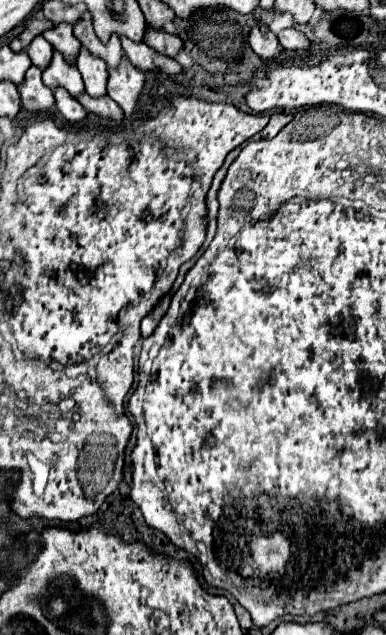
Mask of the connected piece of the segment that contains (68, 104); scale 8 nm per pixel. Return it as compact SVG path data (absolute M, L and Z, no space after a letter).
M55 88L53 90L53 96L55 96L55 104L57 104L57 108L59 108L59 112L67 118L67 120L71 120L71 122L81 122L83 118L85 118L85 110L83 110L83 106L65 90L65 88Z

